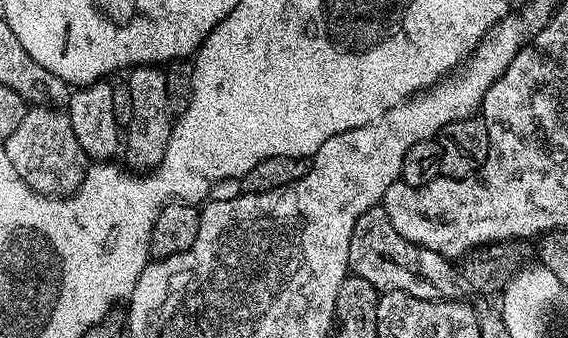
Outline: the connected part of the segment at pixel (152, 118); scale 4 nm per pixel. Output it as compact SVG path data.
M160 65L134 66L128 71L127 85L131 92L131 120L123 138L123 158L134 171L148 172L156 168L167 152L175 115L169 109L165 70Z

